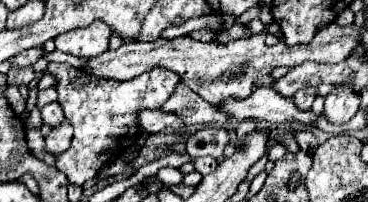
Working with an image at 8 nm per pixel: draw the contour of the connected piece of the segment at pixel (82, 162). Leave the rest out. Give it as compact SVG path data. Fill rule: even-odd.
M50 63L48 73L58 79L58 103L64 109L66 121L74 127L72 145L64 153L56 155L54 167L74 185L84 185L88 179L96 177L106 163L120 157L140 135L138 113L142 109L160 109L170 99L174 87L180 81L172 71L162 67L154 67L130 81L90 77L86 71L66 63Z

